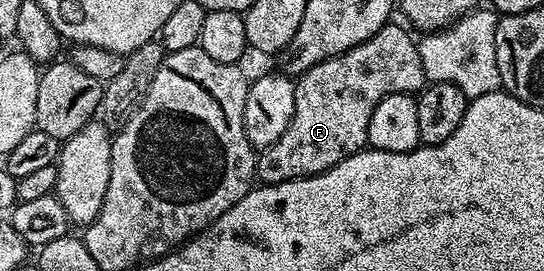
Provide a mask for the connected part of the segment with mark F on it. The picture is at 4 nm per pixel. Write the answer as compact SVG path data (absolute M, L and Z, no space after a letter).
M389 22L378 34L366 38L366 42L302 73L296 80L294 118L290 118L286 134L257 155L256 180L260 184L301 180L330 170L330 166L367 145L370 114L374 114L374 106L382 98L390 94L416 94L425 87L420 49L417 41L412 41L413 33L404 28Z

